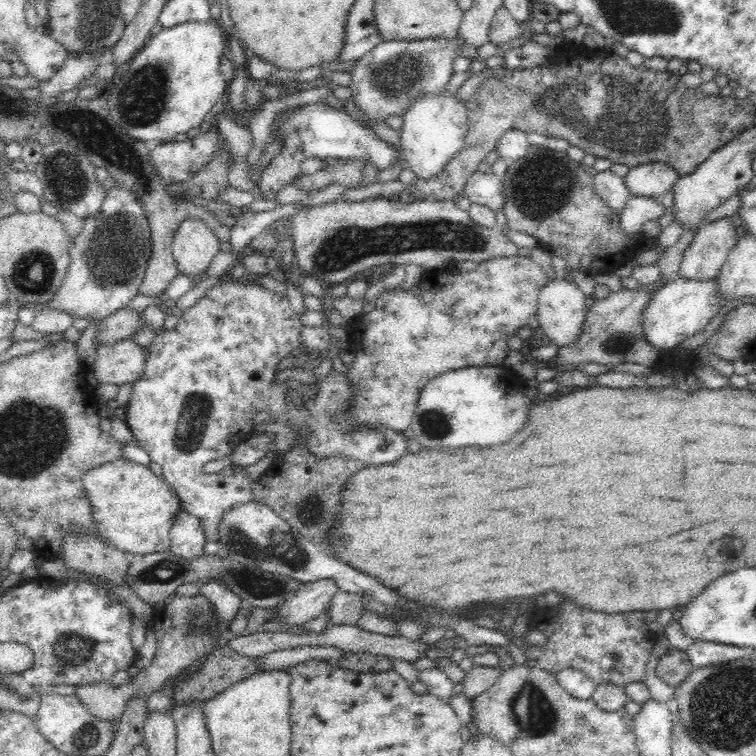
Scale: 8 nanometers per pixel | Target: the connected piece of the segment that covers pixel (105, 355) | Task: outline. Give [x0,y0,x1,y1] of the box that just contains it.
[94,339,145,385]

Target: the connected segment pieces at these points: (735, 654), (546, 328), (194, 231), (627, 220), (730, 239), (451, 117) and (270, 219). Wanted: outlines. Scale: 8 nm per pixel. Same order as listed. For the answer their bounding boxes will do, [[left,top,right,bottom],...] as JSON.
[[687,640,746,668],[537,274,587,347],[171,218,220,282],[619,195,664,234],[679,216,738,281],[401,94,468,179],[229,202,303,254]]

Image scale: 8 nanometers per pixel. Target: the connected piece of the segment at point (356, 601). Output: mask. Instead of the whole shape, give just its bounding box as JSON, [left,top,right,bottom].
[328,590,369,626]

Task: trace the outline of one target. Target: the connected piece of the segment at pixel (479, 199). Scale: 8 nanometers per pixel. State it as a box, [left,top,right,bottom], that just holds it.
[463,170,503,211]

